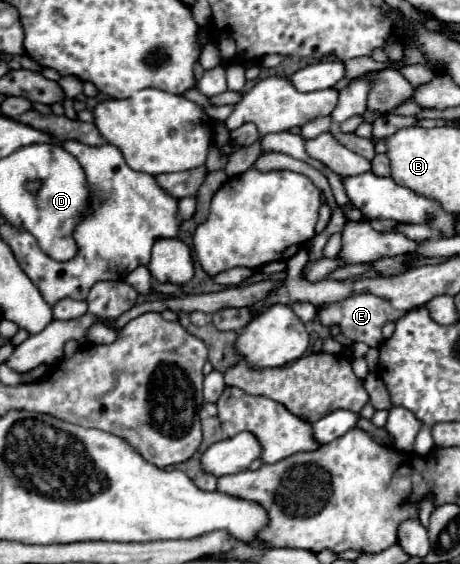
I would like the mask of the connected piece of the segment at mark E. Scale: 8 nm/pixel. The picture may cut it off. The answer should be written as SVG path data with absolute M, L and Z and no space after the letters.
M356 294L338 304L318 308L318 318L324 326L338 324L346 338L368 346L380 346L382 326L388 320L398 320L402 314L374 294Z

